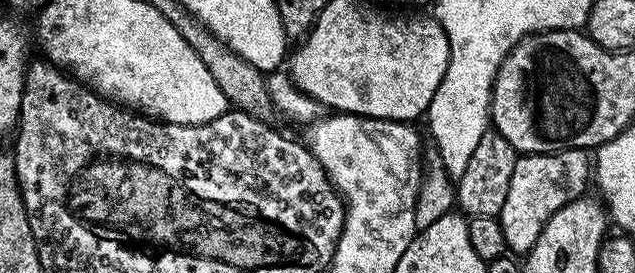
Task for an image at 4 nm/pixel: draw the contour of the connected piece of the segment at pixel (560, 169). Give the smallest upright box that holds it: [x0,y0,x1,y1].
[499,149,591,255]

